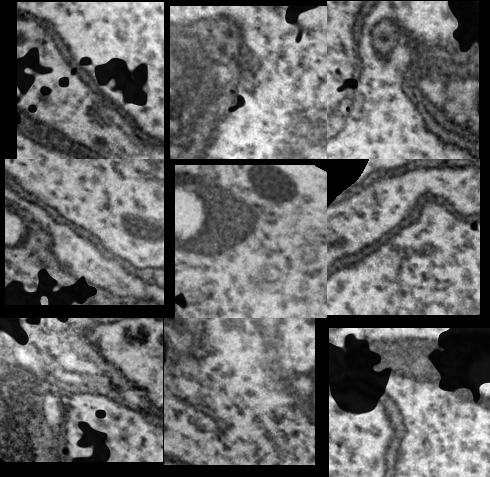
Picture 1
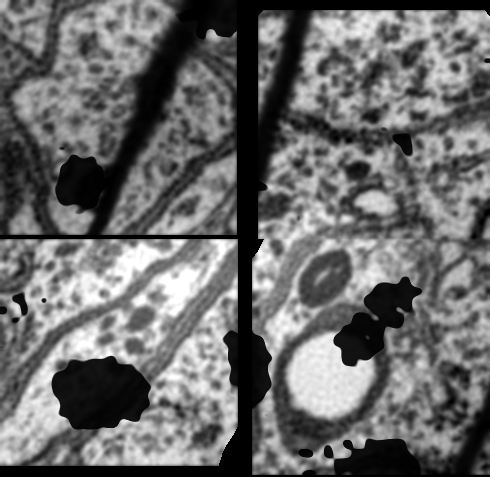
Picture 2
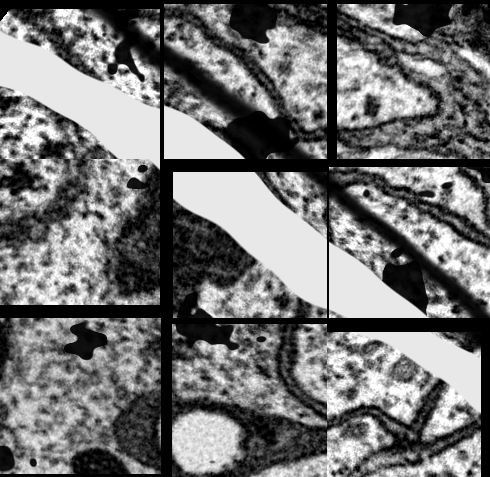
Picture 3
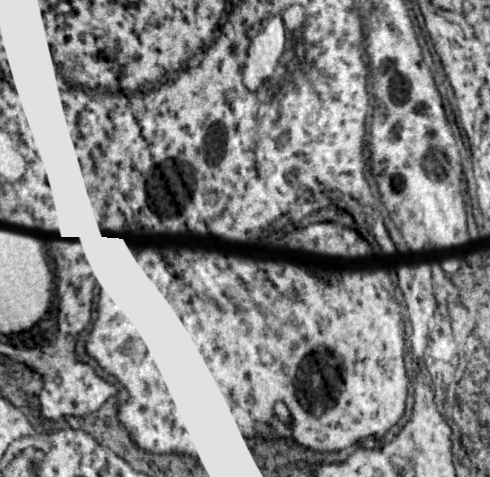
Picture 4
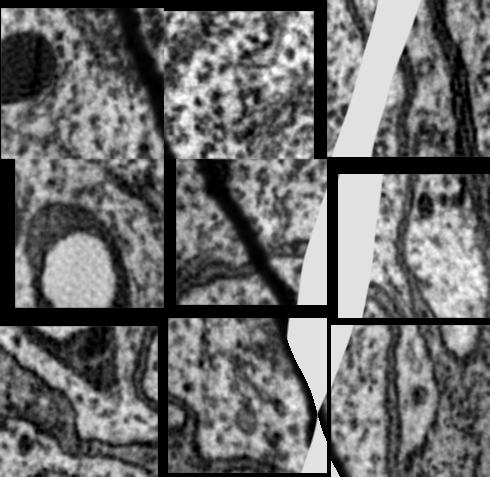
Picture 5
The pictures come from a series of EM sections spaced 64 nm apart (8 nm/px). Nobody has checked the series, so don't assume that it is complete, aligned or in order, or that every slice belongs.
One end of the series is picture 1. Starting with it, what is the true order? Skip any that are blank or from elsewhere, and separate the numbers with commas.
1, 3, 5, 2, 4

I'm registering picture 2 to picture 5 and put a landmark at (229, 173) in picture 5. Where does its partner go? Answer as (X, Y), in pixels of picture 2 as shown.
(266, 220)

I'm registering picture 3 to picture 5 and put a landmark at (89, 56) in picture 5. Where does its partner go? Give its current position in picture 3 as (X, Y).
(7, 268)

